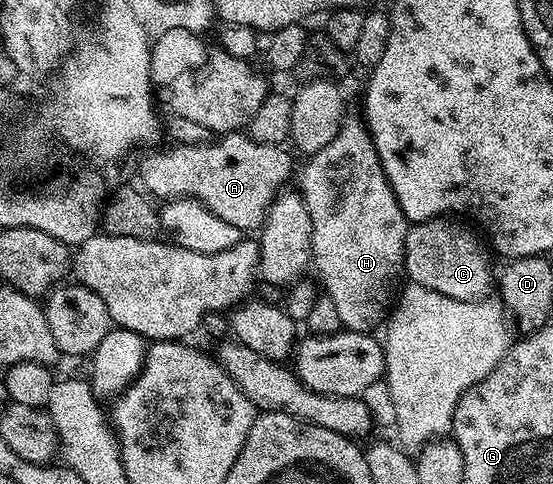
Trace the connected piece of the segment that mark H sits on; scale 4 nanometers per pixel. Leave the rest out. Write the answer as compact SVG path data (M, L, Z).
M346 117L337 136L310 155L299 190L313 224L312 263L319 272L322 291L333 302L344 329L368 333L386 319L392 305L391 290L397 278L404 273L405 242L411 224L385 176L371 134L366 125L358 117L355 118Z

